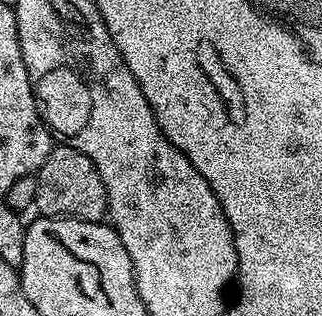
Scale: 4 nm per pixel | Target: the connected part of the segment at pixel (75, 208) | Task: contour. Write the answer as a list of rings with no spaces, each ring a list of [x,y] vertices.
[[[54,146],[47,154],[43,166],[35,174],[37,177],[36,211],[45,218],[68,218],[71,220],[92,220],[101,222],[106,219],[109,199],[95,170],[95,162],[74,148]]]

